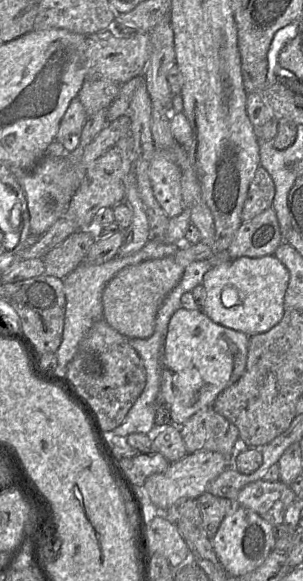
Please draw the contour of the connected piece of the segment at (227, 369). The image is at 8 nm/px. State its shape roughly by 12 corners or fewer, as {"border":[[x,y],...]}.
{"border":[[178,309],[160,396],[183,425],[245,372],[249,336]]}

